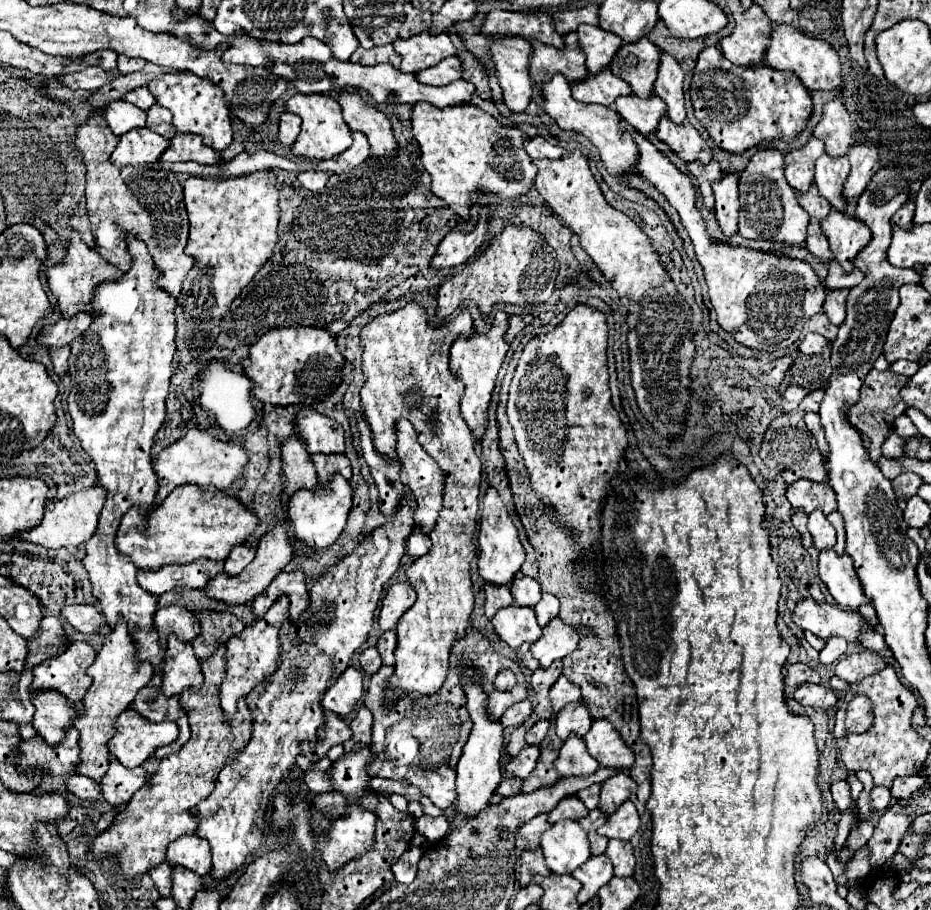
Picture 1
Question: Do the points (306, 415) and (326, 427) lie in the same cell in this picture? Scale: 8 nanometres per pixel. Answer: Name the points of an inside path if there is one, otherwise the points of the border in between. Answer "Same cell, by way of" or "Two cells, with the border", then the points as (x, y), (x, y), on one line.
Same cell, by way of (315, 420)

